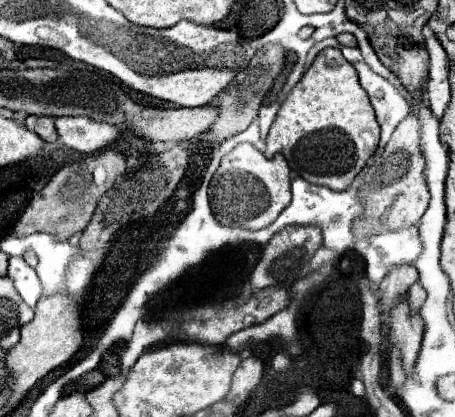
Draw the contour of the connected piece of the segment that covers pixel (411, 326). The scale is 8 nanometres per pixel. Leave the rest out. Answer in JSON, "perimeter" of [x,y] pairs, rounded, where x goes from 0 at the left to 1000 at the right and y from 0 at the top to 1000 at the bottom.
{"perimeter":[[[879,719],[857,753],[857,806],[884,839],[888,892],[905,897],[905,878],[919,854],[923,815],[927,815],[927,763],[919,753],[901,753],[892,719]]]}

